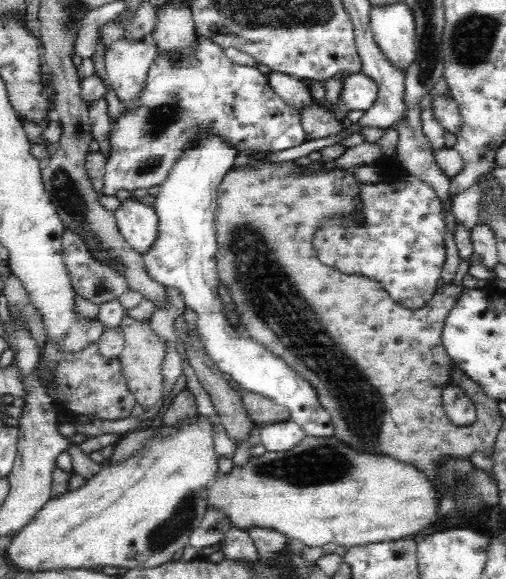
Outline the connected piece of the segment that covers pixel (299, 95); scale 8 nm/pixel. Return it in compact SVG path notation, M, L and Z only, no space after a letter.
M271 71L268 79L270 87L273 88L275 94L299 112L317 102L311 95L311 87L303 84L301 79L276 71Z

